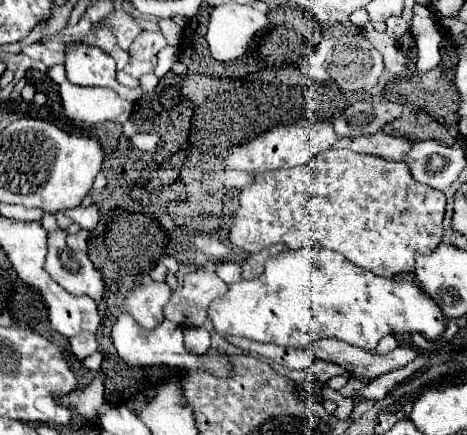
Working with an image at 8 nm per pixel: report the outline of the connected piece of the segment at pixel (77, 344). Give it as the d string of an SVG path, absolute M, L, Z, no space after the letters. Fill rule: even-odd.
M78 333L70 339L72 345L72 353L82 361L84 357L88 357L90 353L96 351L96 335L94 333Z

